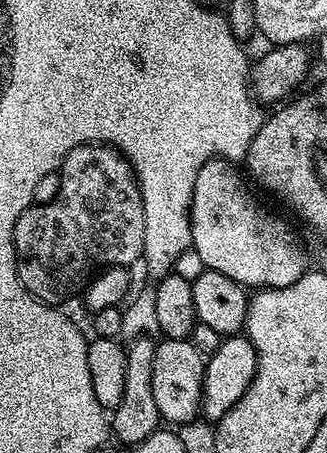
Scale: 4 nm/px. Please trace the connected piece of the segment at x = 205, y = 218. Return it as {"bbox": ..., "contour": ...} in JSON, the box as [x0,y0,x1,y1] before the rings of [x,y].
{"bbox":[191,158,308,291],"contour":[[[215,158],[205,163],[198,172],[193,187],[191,200],[191,244],[193,253],[196,253],[204,262],[206,268],[221,271],[221,275],[229,275],[238,285],[251,291],[260,289],[280,289],[297,283],[304,273],[308,272],[307,253],[299,246],[295,233],[279,217],[266,213],[257,202],[251,198],[247,190],[248,182],[241,177],[238,169],[232,162],[223,158]]]}

